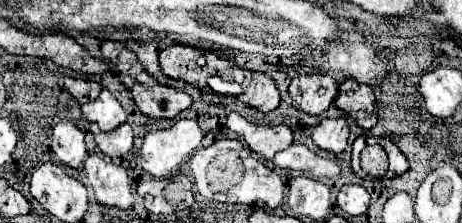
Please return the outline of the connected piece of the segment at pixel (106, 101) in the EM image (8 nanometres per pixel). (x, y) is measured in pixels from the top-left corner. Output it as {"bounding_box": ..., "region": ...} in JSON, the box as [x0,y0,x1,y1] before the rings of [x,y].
{"bounding_box":[80,89,126,131],"region":[[[102,89],[100,97],[96,101],[90,101],[90,103],[82,105],[80,109],[82,109],[82,115],[90,123],[98,123],[98,127],[102,131],[112,131],[118,125],[126,123],[126,111],[122,109],[118,99],[108,89]]]}

